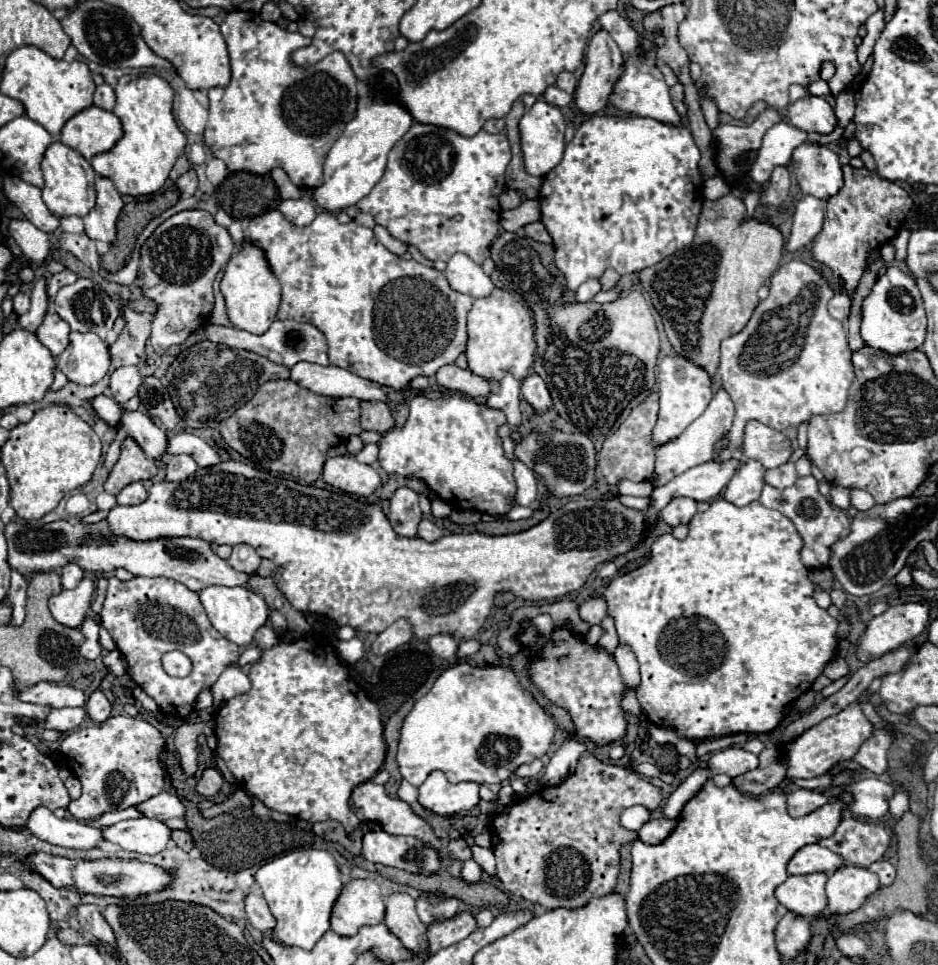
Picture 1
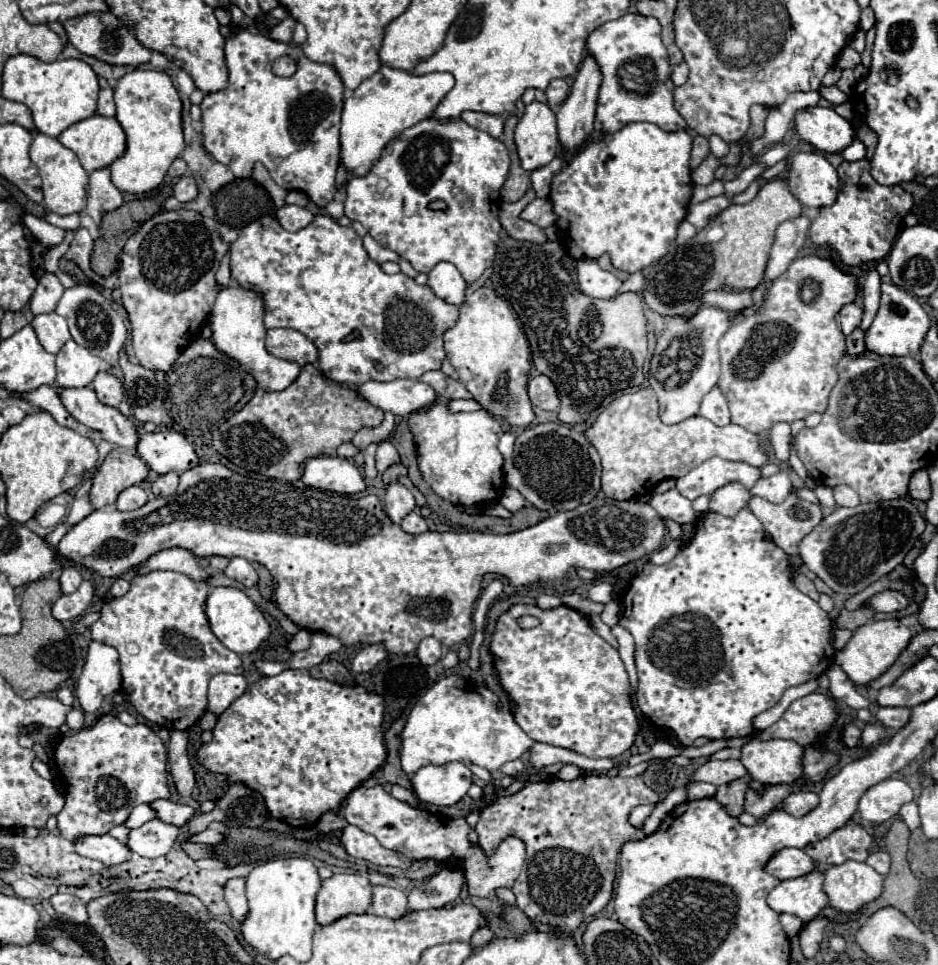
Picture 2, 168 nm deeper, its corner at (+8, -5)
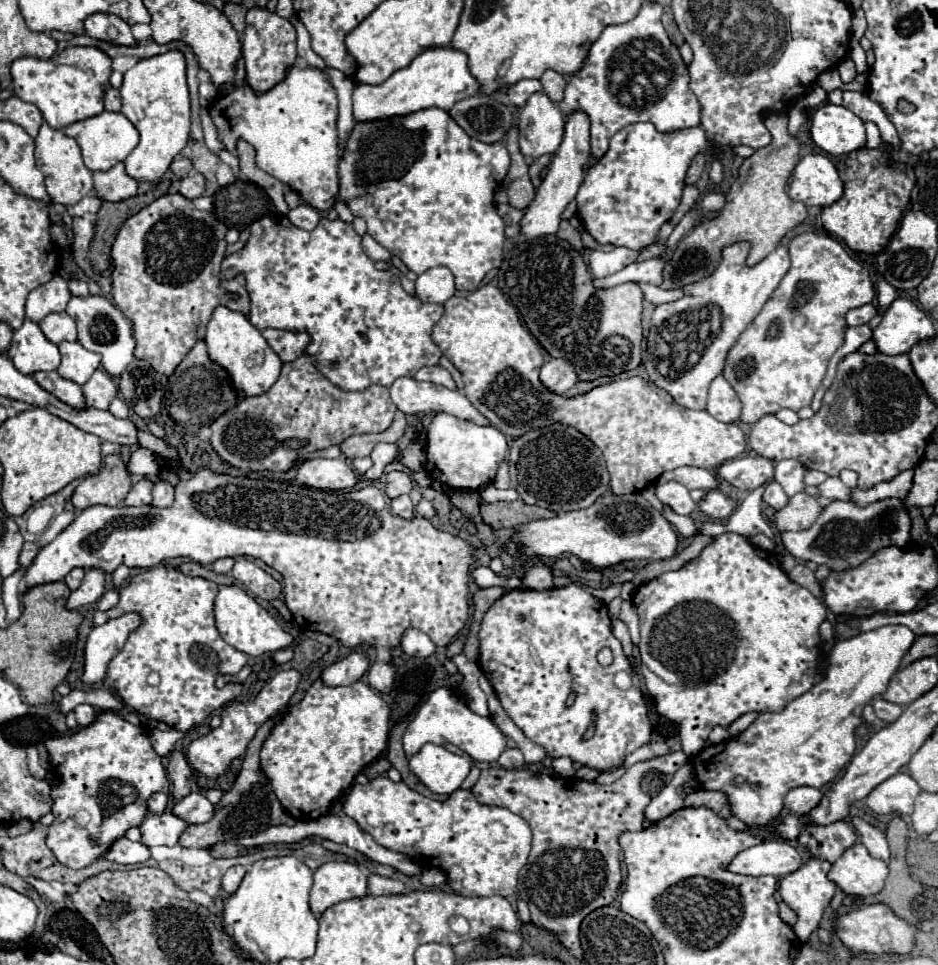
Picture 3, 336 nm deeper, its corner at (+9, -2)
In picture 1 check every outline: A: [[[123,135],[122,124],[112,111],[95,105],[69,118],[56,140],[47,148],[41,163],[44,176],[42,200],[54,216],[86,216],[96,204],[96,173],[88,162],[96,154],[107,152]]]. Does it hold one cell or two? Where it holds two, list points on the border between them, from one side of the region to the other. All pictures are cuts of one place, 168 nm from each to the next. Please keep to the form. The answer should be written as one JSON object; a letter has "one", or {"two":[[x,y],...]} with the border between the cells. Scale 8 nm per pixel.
{"A":{"two":[[56,140],[76,149],[88,160]]}}

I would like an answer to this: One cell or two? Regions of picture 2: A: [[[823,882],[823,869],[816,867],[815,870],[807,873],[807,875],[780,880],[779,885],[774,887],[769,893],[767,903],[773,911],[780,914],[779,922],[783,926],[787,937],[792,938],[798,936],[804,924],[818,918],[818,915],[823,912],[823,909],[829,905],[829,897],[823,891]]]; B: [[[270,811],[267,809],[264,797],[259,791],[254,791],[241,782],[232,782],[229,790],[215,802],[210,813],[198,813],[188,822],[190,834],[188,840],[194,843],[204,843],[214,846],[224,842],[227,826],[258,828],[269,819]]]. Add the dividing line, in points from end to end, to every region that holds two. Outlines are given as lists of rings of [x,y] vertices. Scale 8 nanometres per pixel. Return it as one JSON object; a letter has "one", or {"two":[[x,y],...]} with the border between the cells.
{"A":{"two":[[780,914],[794,914],[804,923]]},"B":{"two":[[227,825],[219,821],[212,821],[202,831],[190,835]]}}

